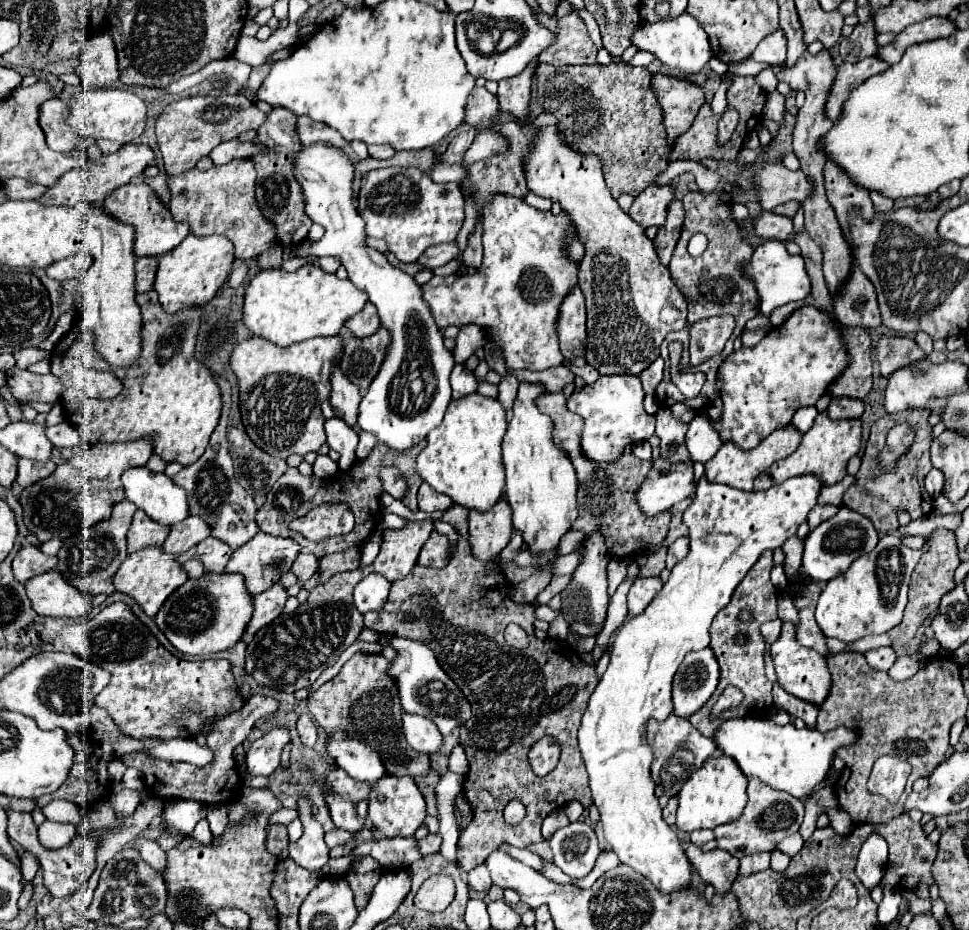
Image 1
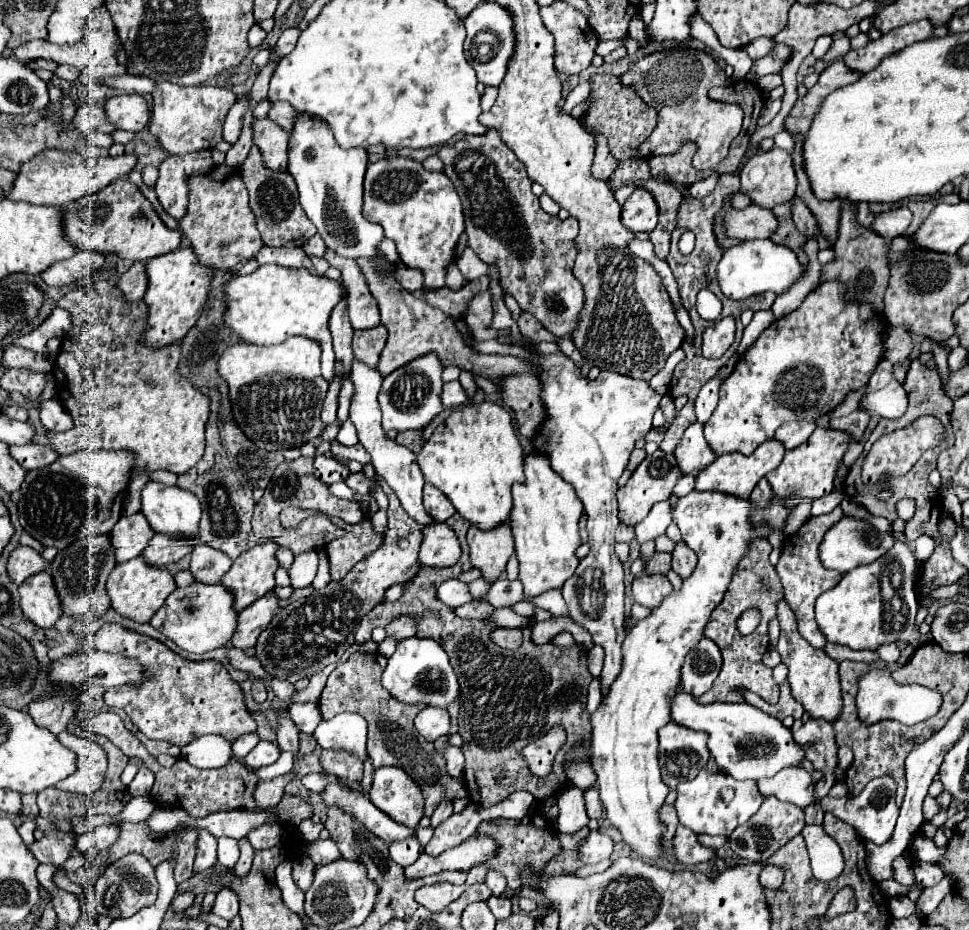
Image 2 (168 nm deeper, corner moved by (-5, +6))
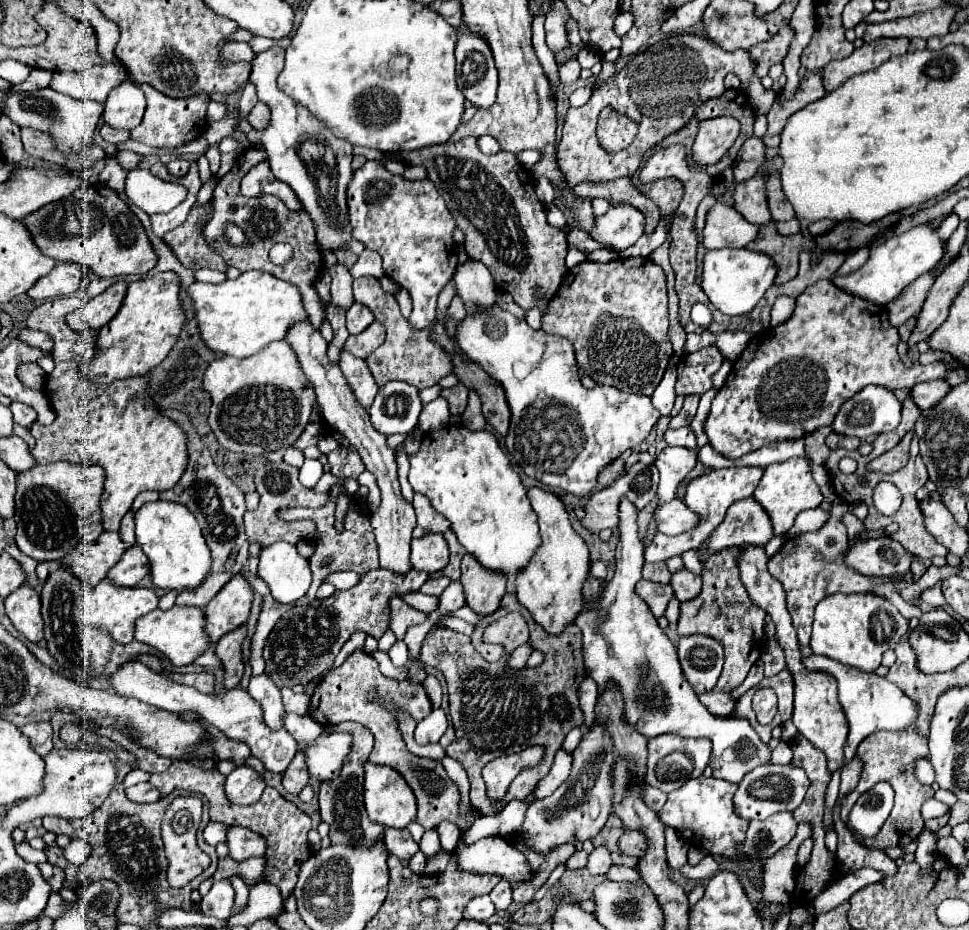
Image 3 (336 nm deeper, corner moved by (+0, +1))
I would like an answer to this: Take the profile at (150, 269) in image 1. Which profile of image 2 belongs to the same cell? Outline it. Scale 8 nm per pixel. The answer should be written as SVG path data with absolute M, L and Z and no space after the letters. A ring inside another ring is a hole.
M135 262L125 274L119 276L117 280L117 288L123 292L123 298L127 298L127 302L135 302L141 300L145 290L147 290L147 276L145 276L145 264Z

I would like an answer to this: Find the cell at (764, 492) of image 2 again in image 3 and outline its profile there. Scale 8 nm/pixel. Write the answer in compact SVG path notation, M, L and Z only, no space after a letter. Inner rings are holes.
M752 497L740 499L710 535L710 543L700 551L700 561L724 547L766 547L772 537L774 527L760 503Z

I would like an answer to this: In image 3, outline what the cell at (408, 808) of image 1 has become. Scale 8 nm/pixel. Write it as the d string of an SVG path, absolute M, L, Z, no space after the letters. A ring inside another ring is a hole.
M366 761L364 769L366 769L364 807L366 807L370 821L380 823L384 827L396 827L396 829L402 829L408 823L412 823L416 819L416 799L414 799L414 793L410 791L410 787L408 787L408 783L402 779L402 775L398 775L398 771L394 771L392 767L374 765L370 761Z

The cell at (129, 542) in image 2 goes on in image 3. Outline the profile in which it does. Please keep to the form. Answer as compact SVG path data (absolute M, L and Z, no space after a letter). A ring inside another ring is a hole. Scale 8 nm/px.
M104 531L94 543L74 547L62 563L66 563L78 579L94 587L108 575L110 567L122 559L126 549L130 549L130 545L122 541L118 531Z

